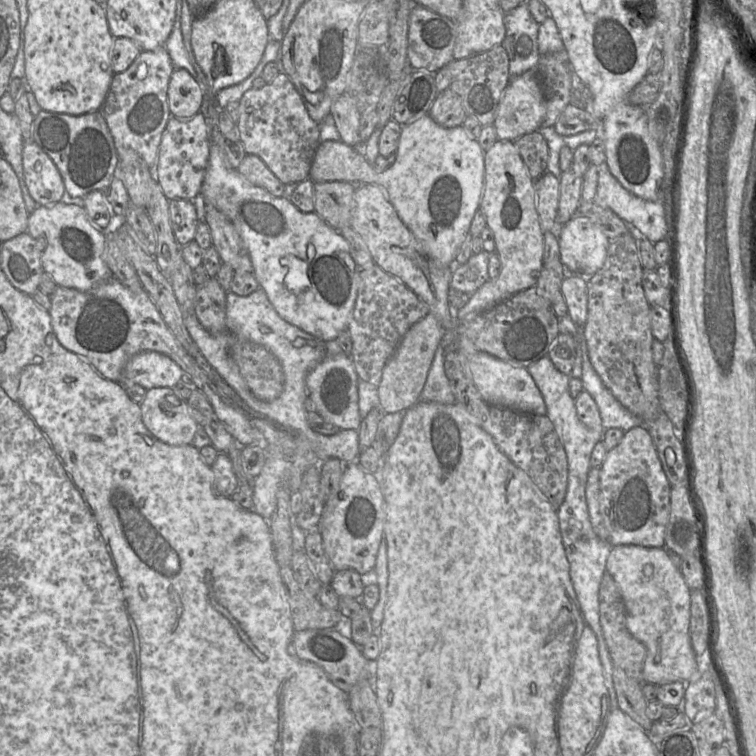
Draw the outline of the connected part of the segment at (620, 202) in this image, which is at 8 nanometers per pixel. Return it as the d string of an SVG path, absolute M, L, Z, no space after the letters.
M606 163L598 168L598 184L594 202L597 206L610 210L627 223L633 232L656 244L667 234L667 215L664 204L657 200L645 200L626 190L611 174Z

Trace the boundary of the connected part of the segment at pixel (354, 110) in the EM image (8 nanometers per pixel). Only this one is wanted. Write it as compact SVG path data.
M346 93L339 96L331 106L331 115L342 142L356 148L365 142L359 135L361 113L351 96Z

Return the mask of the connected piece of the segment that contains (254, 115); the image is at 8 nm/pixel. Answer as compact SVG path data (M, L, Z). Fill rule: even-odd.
M280 72L264 87L247 90L239 103L237 127L246 153L261 158L284 185L310 178L313 158L321 143L319 124L309 115L290 78Z

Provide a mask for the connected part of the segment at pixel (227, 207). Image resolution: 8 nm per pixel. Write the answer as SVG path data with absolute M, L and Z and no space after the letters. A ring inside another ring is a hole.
M216 122L210 125L210 154L198 203L206 202L224 213L234 224L249 254L253 274L277 312L287 323L323 341L337 339L347 329L360 284L360 267L356 264L348 241L316 212L299 210L286 197L275 197L251 184L236 169L230 168L220 147L222 133Z

